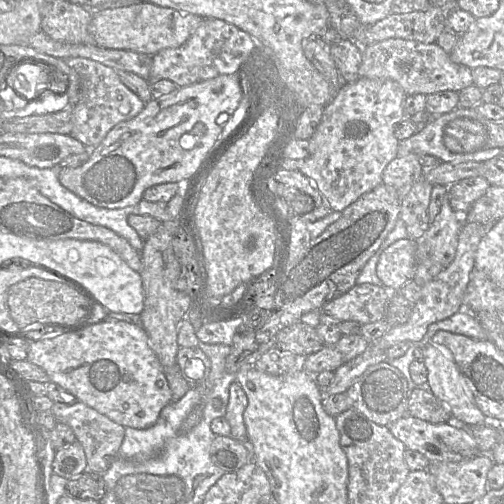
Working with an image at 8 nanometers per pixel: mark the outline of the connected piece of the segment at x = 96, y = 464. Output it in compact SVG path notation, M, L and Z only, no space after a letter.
M81 401L74 404L54 402L50 411L57 422L66 424L73 430L76 439L83 446L87 459L87 470L101 475L104 474L110 462L118 456L118 450L124 438L125 427Z

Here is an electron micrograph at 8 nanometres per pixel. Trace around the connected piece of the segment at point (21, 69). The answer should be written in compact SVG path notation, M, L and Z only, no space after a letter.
M32 63L21 64L10 72L7 84L28 101L34 100L42 94L44 88L46 89L45 82L49 83L42 69L44 67Z

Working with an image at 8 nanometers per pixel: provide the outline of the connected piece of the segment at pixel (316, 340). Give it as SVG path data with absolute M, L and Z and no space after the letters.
M298 322L281 329L275 337L275 346L300 358L318 352L325 345L316 329Z

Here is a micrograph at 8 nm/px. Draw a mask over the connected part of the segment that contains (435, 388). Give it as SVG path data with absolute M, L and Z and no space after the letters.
M430 342L422 347L422 353L422 361L427 369L427 384L417 387L427 387L444 402L451 412L451 418L467 426L484 425L486 417L476 406L470 387L455 364L450 350L443 345Z

